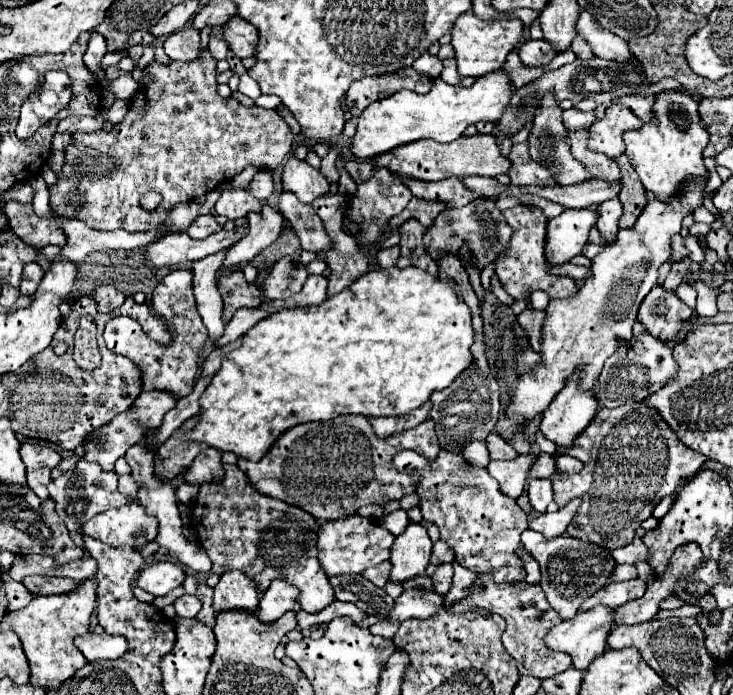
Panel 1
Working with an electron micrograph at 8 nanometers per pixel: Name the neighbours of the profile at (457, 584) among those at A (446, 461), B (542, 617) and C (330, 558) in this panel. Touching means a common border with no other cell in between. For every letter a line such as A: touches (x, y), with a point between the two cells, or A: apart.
A: touches (465, 567)
B: touches (467, 592)
C: apart

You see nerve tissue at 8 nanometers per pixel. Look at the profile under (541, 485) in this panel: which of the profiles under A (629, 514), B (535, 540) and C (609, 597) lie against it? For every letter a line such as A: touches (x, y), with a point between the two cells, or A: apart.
A: touches (552, 488)
B: apart
C: apart

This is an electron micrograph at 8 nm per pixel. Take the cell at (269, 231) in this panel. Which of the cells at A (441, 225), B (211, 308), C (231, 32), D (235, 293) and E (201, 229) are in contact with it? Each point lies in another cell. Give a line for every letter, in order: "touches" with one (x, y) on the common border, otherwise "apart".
A: apart
B: touches (224, 259)
C: apart
D: touches (232, 269)
E: apart

